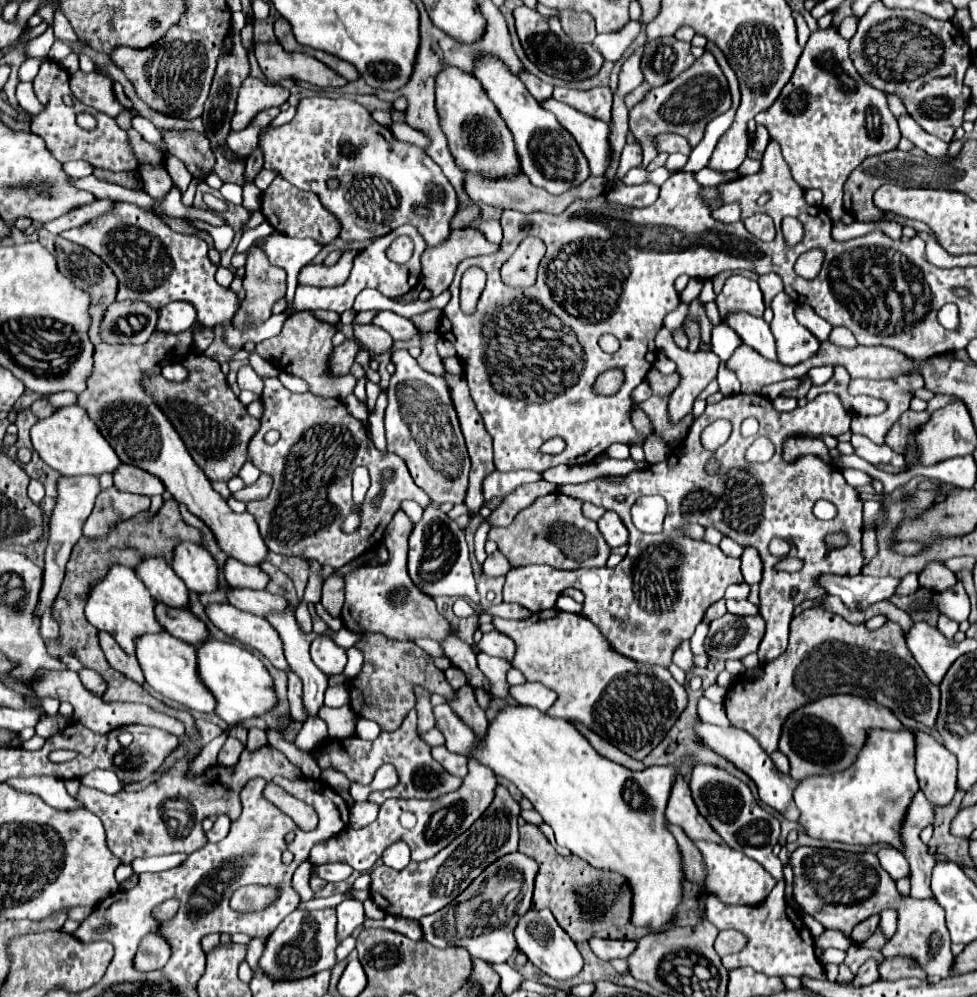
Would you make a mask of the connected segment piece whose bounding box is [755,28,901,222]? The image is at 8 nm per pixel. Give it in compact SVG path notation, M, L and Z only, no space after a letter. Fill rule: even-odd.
M835 28L811 32L789 84L771 108L755 116L755 122L765 126L771 140L781 146L795 182L803 188L819 188L823 192L822 206L833 222L841 220L846 212L843 189L851 170L867 156L897 150L901 140L885 94L855 72L849 42ZM805 174L817 182L805 182Z

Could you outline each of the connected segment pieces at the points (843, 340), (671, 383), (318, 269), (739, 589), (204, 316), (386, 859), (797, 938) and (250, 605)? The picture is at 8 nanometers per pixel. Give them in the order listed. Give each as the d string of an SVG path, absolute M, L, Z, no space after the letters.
M833 328L829 334L829 340L839 344L839 346L847 346L847 348L853 348L853 344L857 344L855 336L847 328Z
M651 368L651 372L647 374L647 382L651 384L653 388L653 394L659 394L659 396L667 396L673 392L673 388L679 384L679 374L671 374L671 376L665 376L661 374L657 368Z
M355 250L345 252L335 266L307 264L307 266L301 268L301 272L297 276L297 282L299 284L309 284L309 286L339 286L347 280L355 254L357 254Z
M735 584L735 586L729 586L729 588L727 588L724 598L741 600L741 598L747 598L747 596L749 596L749 586L747 586L747 584Z
M117 202L109 216L97 218L79 228L71 228L61 236L83 248L89 248L111 266L119 278L117 300L145 300L155 308L163 308L175 300L187 300L197 308L197 322L207 328L223 328L225 344L233 350L241 350L247 342L257 344L277 336L287 320L283 314L273 314L263 324L237 328L235 316L241 308L239 296L231 288L223 288L215 282L217 266L209 260L207 242L197 236L171 232L171 228L167 228L167 224L163 224L163 220L159 220L159 216L147 208Z
M395 842L391 848L383 852L383 864L391 866L393 870L403 870L409 864L409 860L411 860L409 848L407 844L401 844L401 842Z
M777 882L773 892L769 894L767 902L759 908L749 906L731 906L717 900L715 894L707 898L707 910L705 916L711 924L715 924L719 930L737 930L747 936L747 944L743 952L723 956L723 966L727 970L749 966L755 972L761 972L765 976L799 976L799 978L815 978L823 980L825 970L817 956L813 954L813 936L803 924L801 916L787 904L785 900L785 884Z
M229 590L229 604L239 610L251 612L255 616L267 618L267 612L279 612L279 608L287 608L287 600L279 594L271 594L267 590Z

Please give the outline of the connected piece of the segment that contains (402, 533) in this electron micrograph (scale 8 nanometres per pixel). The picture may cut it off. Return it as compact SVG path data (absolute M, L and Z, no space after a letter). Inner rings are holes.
M399 510L385 532L385 546L389 550L389 560L375 568L359 568L345 576L345 604L341 610L343 626L351 632L383 632L393 640L415 640L431 638L443 640L451 634L449 622L437 612L435 602L419 592L407 574L407 536L411 534L411 520L403 510Z

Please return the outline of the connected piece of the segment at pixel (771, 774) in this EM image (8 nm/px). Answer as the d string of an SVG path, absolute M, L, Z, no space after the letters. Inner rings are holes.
M699 722L699 724L697 724L697 734L699 734L699 738L703 738L717 754L721 754L721 756L725 756L727 760L731 760L737 768L741 768L743 772L747 772L747 774L755 780L755 784L757 784L757 788L759 788L759 798L761 798L765 804L769 804L769 806L773 806L775 810L779 810L787 820L793 820L793 822L799 820L799 810L795 808L795 802L791 800L791 792L795 792L797 780L791 778L789 774L779 772L777 766L771 762L769 754L759 746L759 742L757 742L753 736L749 736L749 734L747 734L745 730L741 730L741 728L719 728L719 726L711 726L711 724L705 724L705 722Z

